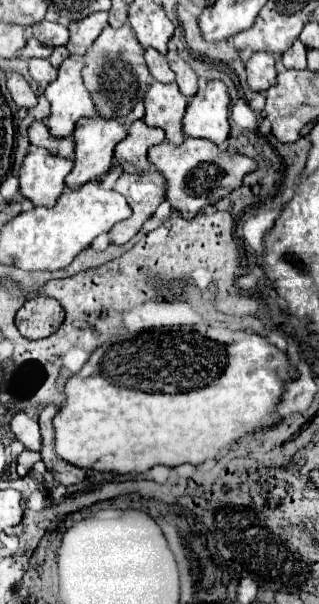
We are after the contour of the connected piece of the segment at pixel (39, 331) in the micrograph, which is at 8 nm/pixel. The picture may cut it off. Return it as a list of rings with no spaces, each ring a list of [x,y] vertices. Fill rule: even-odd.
[[[36,296],[26,300],[16,314],[16,326],[28,340],[40,340],[58,330],[64,322],[64,310],[58,300],[48,296]]]

